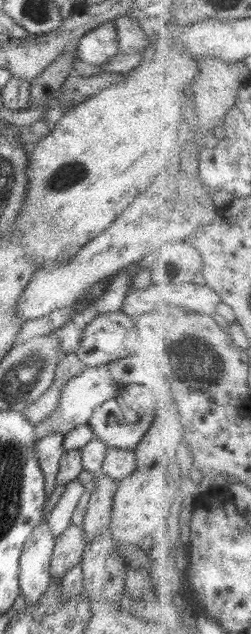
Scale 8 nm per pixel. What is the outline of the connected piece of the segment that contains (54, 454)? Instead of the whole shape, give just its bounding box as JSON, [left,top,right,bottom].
[36,430,65,500]

